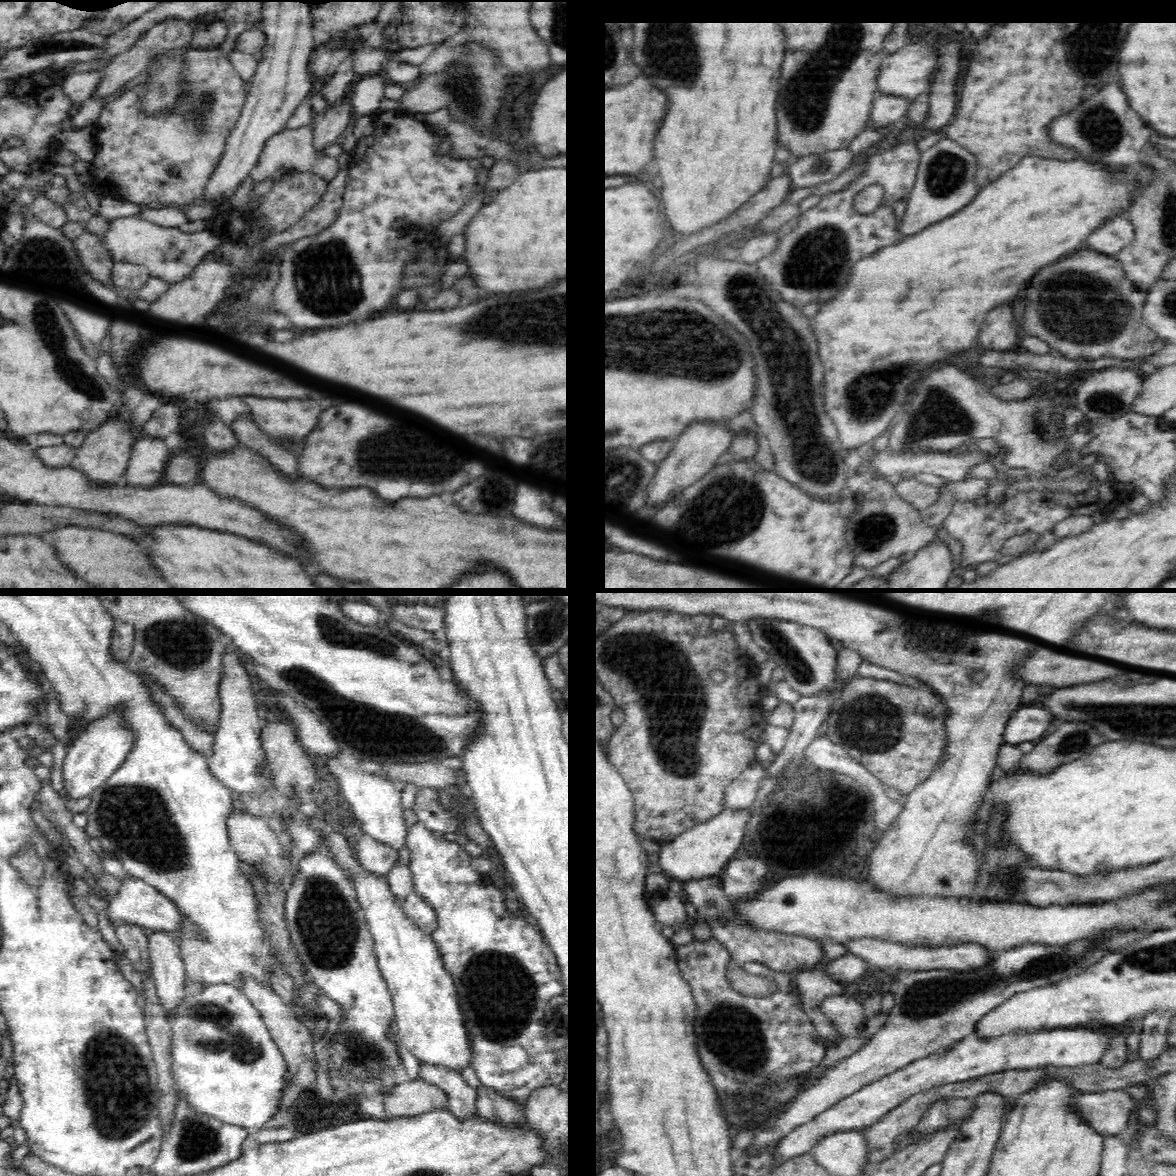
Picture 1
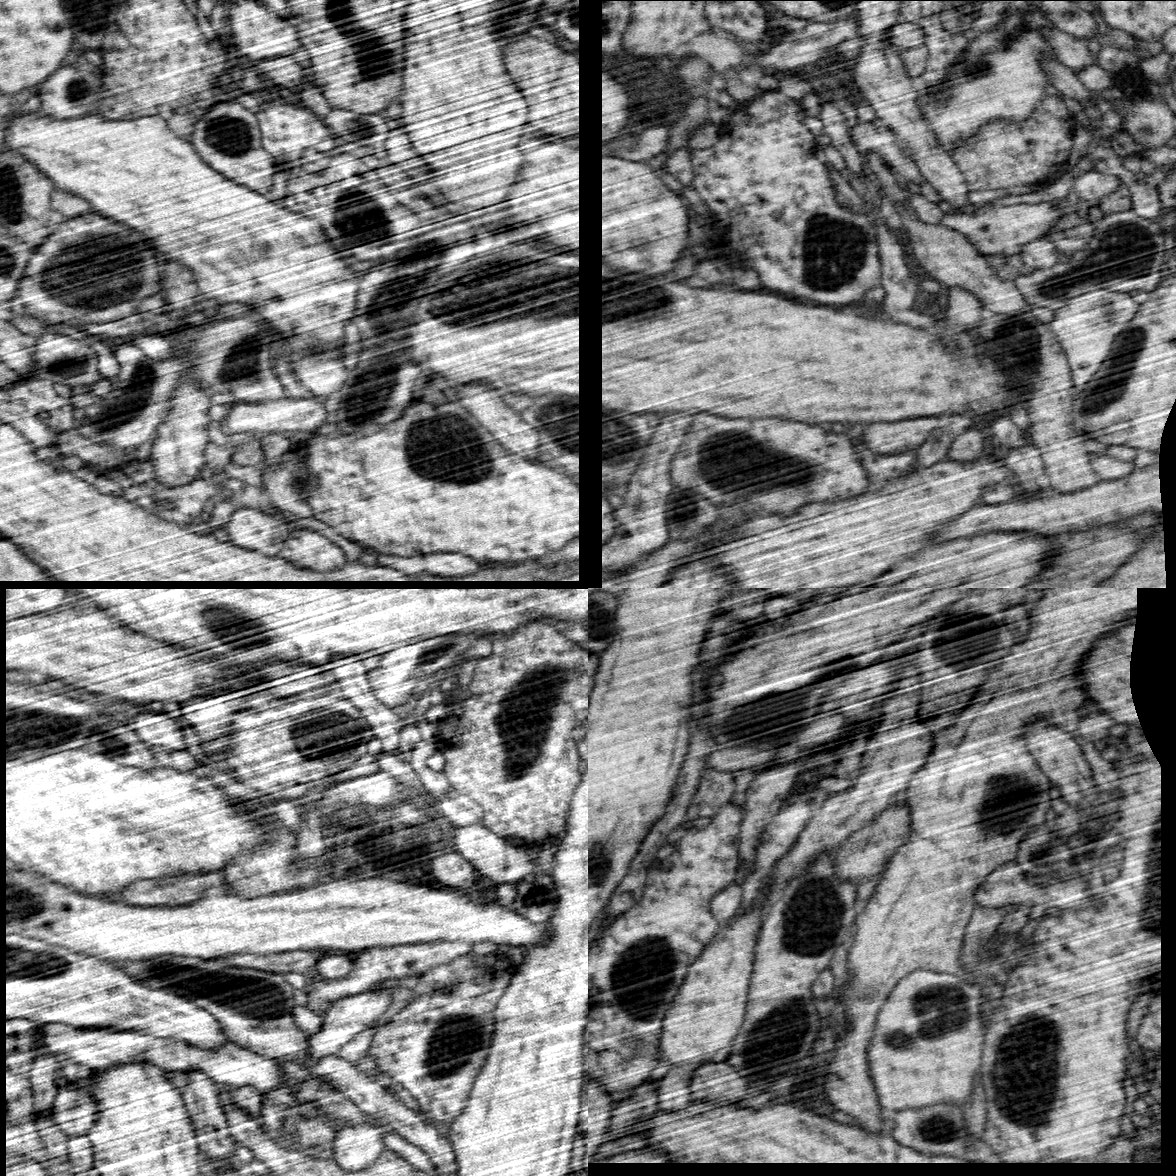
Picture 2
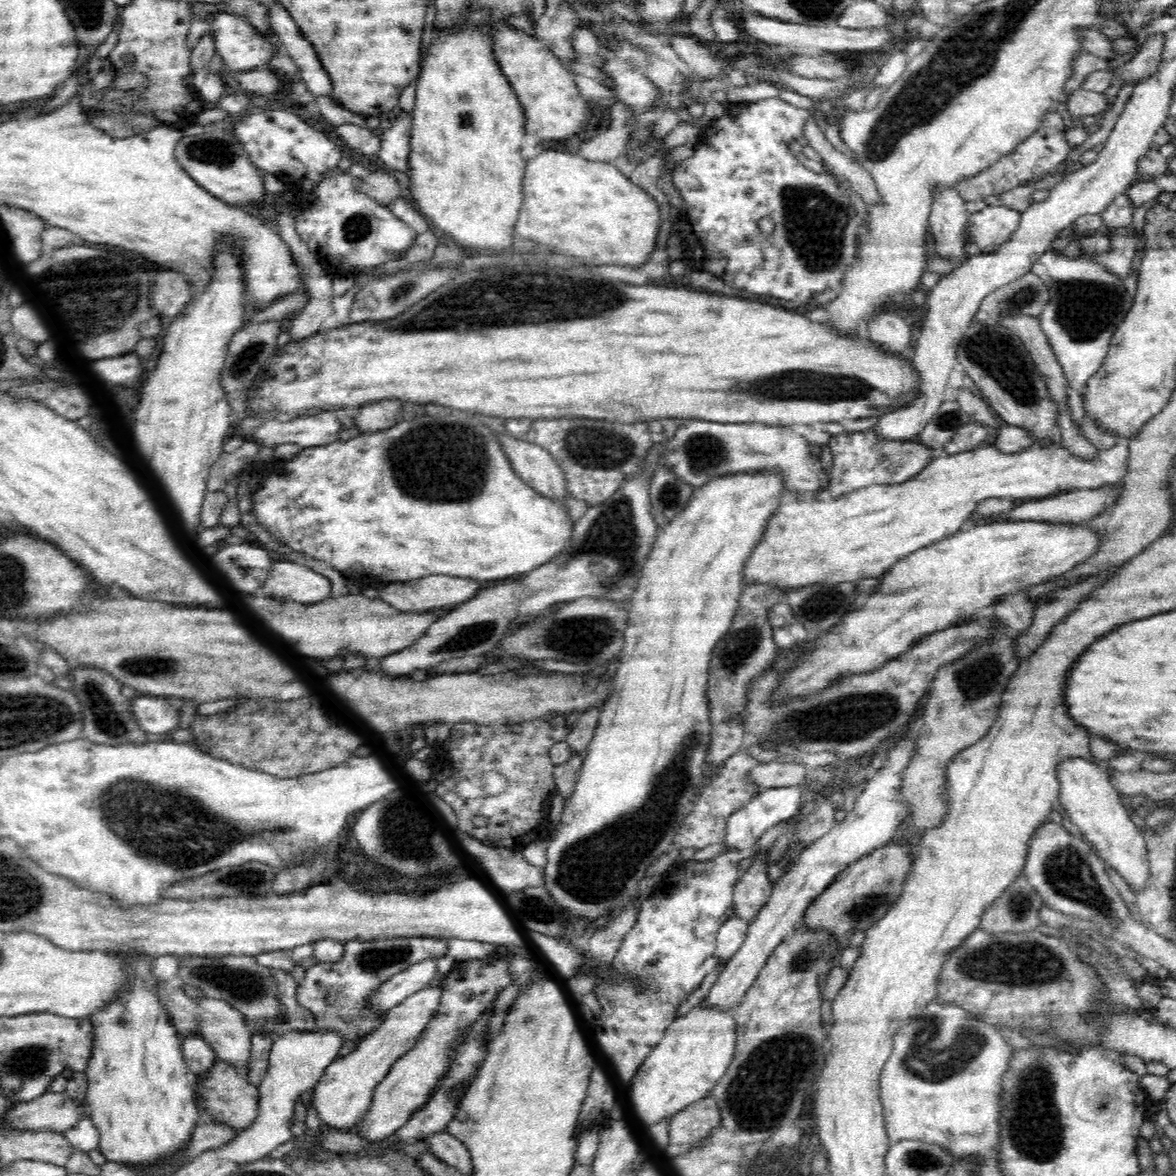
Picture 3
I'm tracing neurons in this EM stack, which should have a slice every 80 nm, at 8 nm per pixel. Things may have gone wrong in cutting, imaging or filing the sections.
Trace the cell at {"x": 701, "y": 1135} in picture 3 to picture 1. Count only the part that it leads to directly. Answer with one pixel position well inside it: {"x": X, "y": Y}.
{"x": 417, "y": 1096}

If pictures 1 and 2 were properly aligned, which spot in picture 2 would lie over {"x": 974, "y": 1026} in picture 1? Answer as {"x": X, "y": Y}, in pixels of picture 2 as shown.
{"x": 216, "y": 1028}

